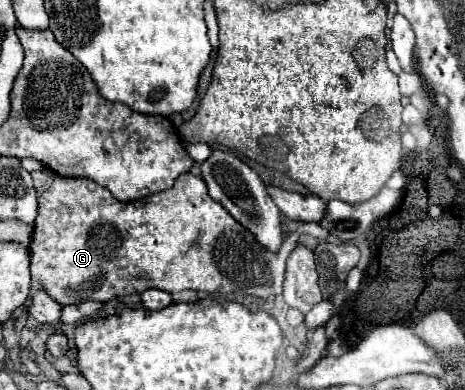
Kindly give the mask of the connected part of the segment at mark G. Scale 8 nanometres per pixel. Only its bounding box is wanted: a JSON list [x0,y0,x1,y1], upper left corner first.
[30,174,292,304]

